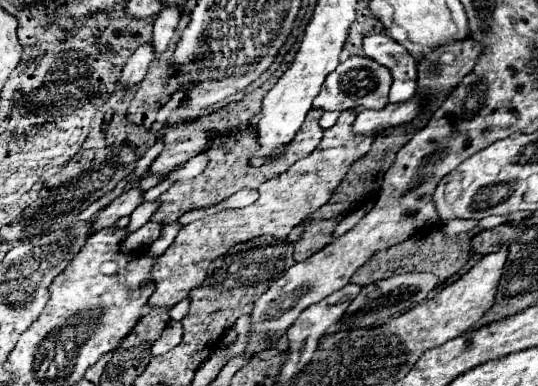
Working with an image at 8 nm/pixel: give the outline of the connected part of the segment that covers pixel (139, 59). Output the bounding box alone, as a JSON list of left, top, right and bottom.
[120,44,154,88]

